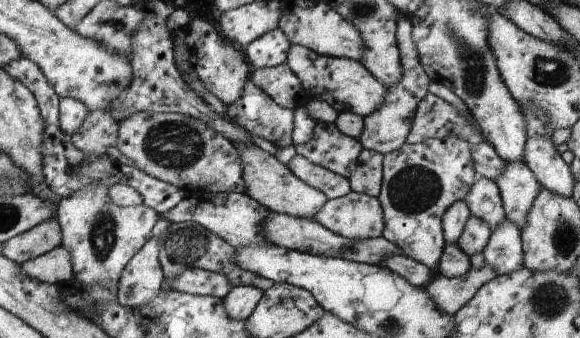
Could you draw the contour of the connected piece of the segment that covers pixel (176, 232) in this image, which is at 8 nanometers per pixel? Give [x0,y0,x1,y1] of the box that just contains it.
[159,223,274,293]

